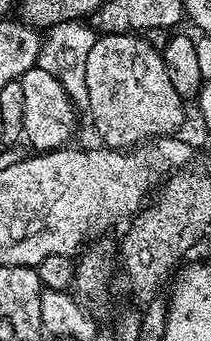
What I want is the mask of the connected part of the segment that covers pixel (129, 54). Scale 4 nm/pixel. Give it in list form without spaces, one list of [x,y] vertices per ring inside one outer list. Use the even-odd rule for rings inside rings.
[[[136,34],[99,35],[86,63],[88,88],[87,113],[107,149],[129,149],[158,137],[171,137],[180,132],[186,120],[185,101],[174,88],[161,51]]]

